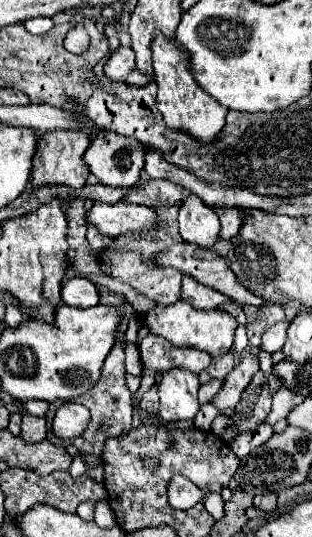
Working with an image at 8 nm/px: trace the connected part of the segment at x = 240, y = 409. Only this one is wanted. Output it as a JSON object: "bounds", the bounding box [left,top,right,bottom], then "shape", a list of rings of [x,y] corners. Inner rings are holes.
{"bounds":[212,371,280,433],"shape":[[[258,371],[252,377],[250,385],[244,389],[240,403],[234,409],[234,415],[232,417],[218,415],[212,421],[212,433],[224,433],[232,425],[240,433],[254,431],[268,417],[272,405],[272,391],[276,391],[278,387],[280,381],[274,375],[264,375],[262,371]]]}

